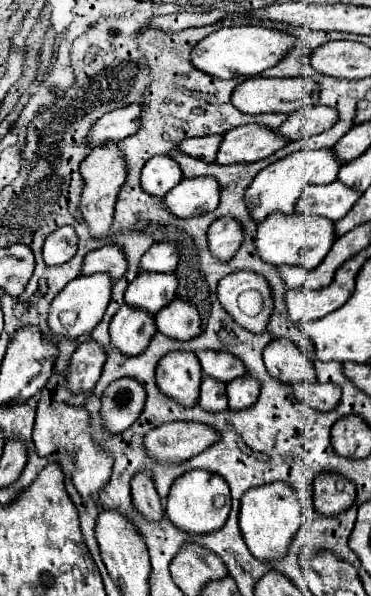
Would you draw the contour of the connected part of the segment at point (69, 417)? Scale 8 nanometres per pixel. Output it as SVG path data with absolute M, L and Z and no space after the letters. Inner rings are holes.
M40 400L38 410L36 410L36 424L34 424L34 432L32 432L32 440L34 440L38 456L50 456L50 454L56 454L56 450L68 450L68 454L74 456L72 484L76 486L76 490L84 502L98 496L98 492L110 480L110 472L112 472L110 452L102 450L100 446L96 446L92 442L88 420L90 418L88 418L86 408L68 406L64 402L56 402L56 406L54 406L54 404L46 404L44 400Z

